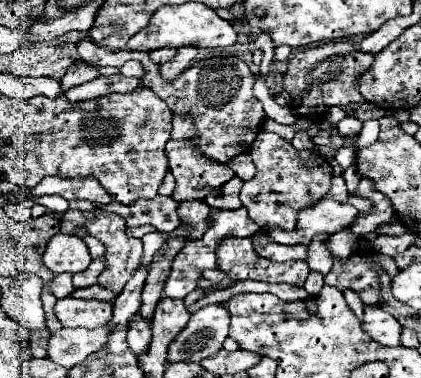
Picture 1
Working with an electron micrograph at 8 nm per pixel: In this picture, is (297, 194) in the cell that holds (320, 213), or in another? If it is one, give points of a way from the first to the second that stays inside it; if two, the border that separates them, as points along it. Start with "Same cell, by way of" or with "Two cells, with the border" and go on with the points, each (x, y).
Two cells, with the border (262, 229), (265, 226), (278, 226), (284, 231), (294, 231), (298, 213), (306, 210), (306, 207), (315, 205), (326, 195), (330, 190), (333, 176)

